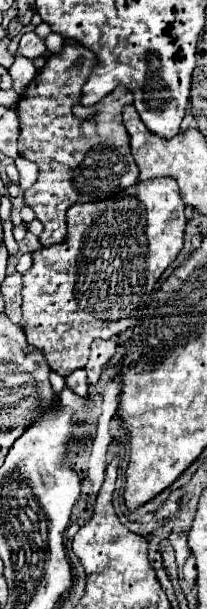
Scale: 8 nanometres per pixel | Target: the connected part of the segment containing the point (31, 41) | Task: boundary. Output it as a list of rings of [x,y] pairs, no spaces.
[[[32,31],[32,33],[24,33],[24,35],[22,35],[20,47],[18,47],[18,53],[16,53],[16,55],[26,55],[28,59],[36,59],[36,57],[40,57],[44,51],[46,51],[44,41]]]

